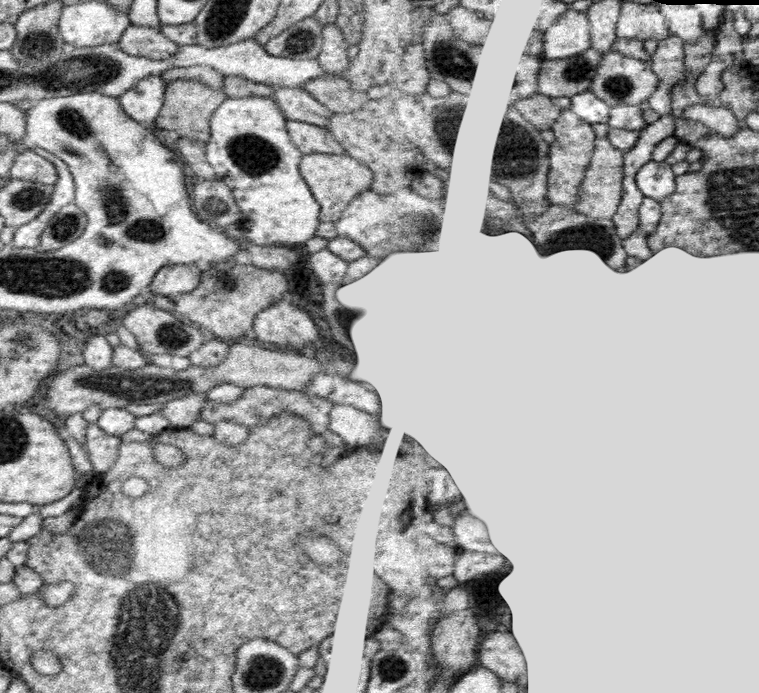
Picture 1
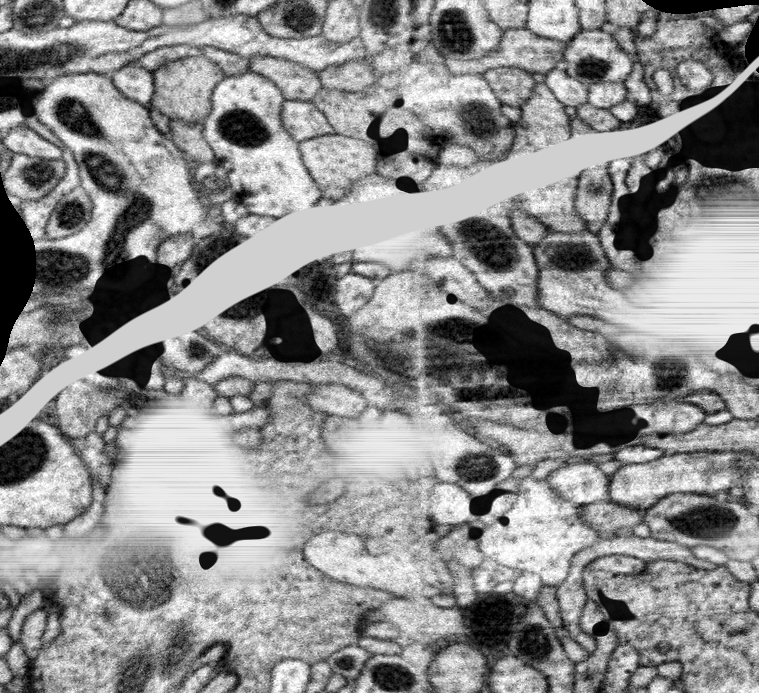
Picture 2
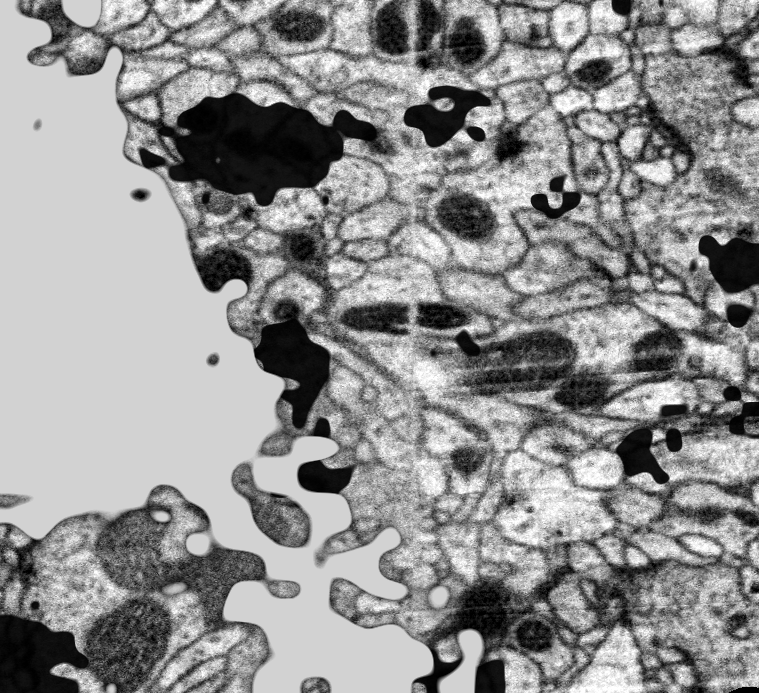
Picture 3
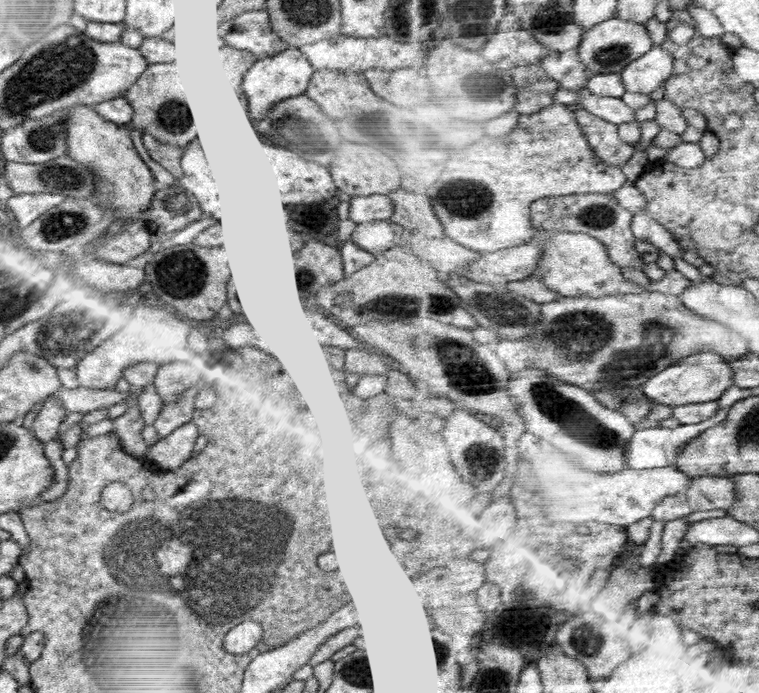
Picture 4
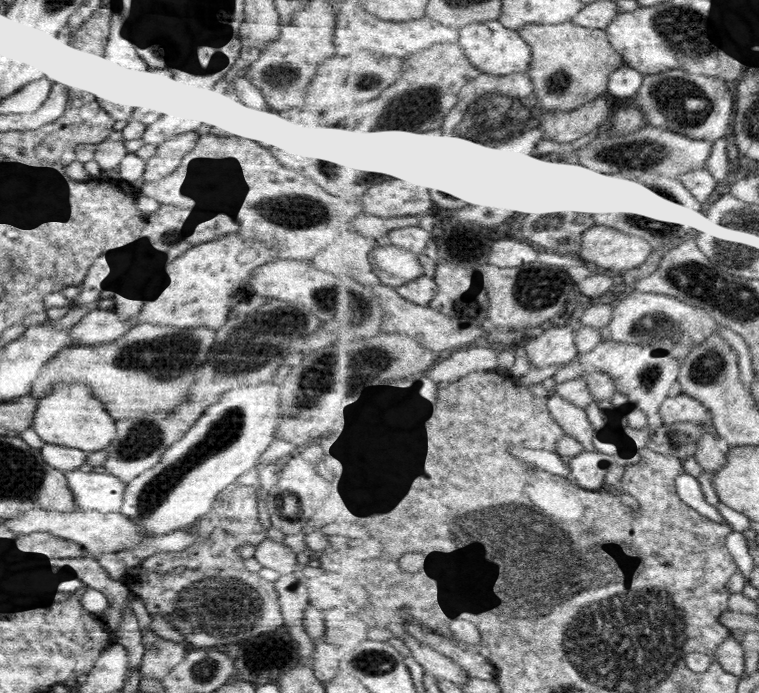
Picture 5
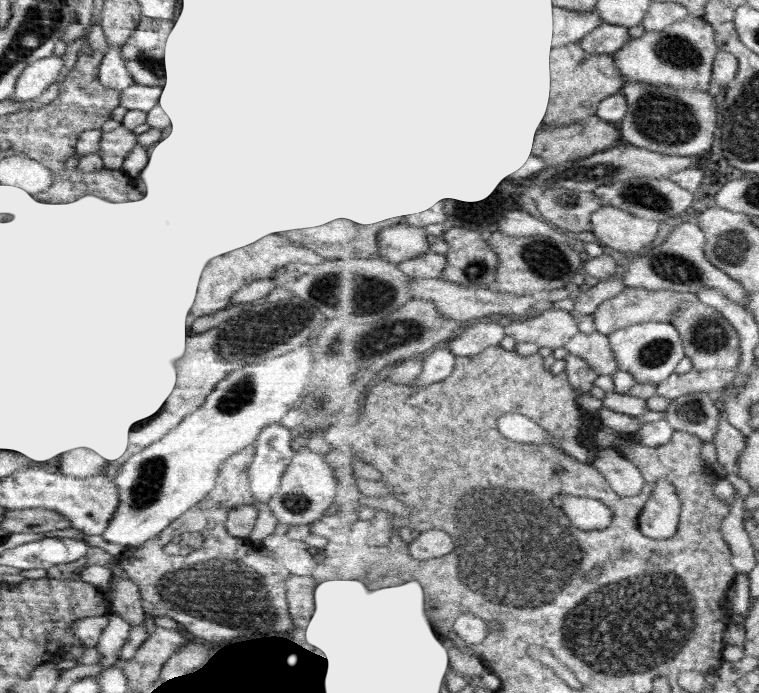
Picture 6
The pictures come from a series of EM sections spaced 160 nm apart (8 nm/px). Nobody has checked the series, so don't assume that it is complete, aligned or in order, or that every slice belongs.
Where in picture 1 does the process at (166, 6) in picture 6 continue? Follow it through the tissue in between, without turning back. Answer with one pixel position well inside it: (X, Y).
(572, 35)

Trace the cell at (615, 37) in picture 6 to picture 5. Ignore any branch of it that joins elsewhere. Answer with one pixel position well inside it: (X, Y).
(598, 15)

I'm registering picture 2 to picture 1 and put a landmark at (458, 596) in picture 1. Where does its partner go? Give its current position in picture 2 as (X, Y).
(460, 614)

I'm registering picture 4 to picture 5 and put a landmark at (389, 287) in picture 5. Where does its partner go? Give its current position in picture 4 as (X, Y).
(379, 256)

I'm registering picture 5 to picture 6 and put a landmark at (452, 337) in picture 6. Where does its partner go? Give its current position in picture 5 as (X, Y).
(445, 362)

